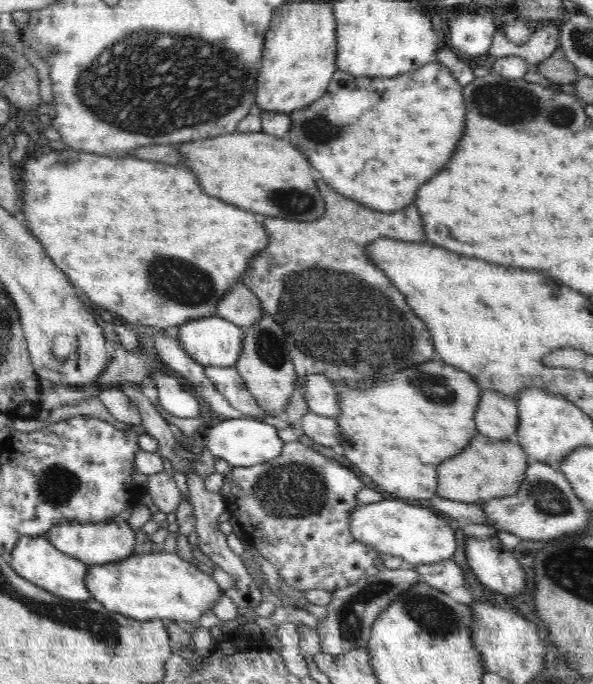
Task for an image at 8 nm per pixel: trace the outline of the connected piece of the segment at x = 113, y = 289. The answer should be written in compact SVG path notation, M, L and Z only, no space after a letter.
M60 149L44 152L41 156L26 159L21 164L22 188L19 210L24 214L26 224L33 234L46 249L48 256L54 264L66 273L68 280L76 287L80 287L88 304L96 309L106 309L116 313L128 323L143 324L157 329L166 329L169 326L179 326L185 322L201 319L214 315L216 306L222 296L234 286L240 283L241 276L250 268L250 260L254 258L268 244L268 233L262 227L260 216L252 211L240 210L232 204L226 204L218 198L209 196L198 184L198 177L190 172L184 165L158 164L150 160L136 157L112 157L106 155L90 154L78 149Z

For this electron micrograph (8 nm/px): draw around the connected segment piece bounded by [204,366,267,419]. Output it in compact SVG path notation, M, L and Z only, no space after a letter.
M235 366L205 367L206 376L215 383L216 390L224 395L230 406L242 412L243 416L255 419L267 416L258 406L251 392L248 392L238 369Z

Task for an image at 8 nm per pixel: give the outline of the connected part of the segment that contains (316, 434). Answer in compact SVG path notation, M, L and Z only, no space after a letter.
M310 411L303 416L301 432L324 446L338 446L342 442L342 431L335 418L320 416Z

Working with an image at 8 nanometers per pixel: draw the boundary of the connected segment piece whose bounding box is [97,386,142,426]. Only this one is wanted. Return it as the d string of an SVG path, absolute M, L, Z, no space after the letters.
M107 386L97 390L101 403L120 423L133 426L141 424L141 414L138 407L122 392L118 386Z

